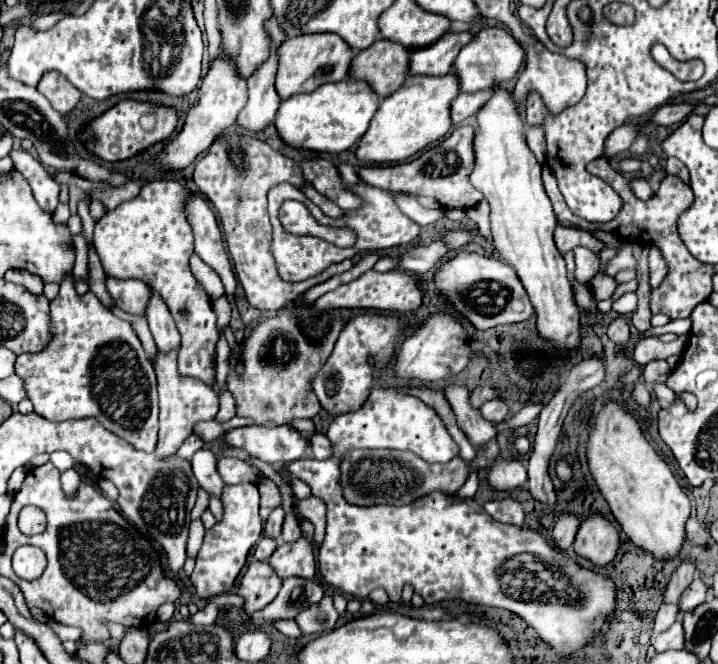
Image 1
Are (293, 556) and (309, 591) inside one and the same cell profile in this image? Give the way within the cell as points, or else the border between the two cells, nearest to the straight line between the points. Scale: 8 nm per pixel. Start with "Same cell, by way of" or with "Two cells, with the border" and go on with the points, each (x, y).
Two cells, with the border (283, 579), (288, 579), (290, 576), (302, 577), (305, 579), (316, 579)

